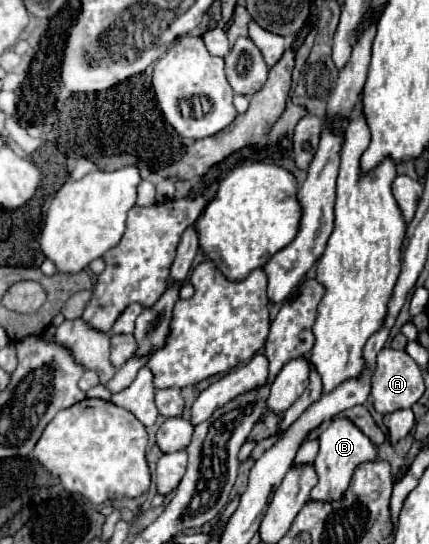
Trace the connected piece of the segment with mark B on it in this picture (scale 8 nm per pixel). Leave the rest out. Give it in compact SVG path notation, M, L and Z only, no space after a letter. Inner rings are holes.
M335 418L319 436L321 448L319 454L315 458L315 470L319 476L317 486L311 490L311 498L319 500L319 502L331 502L331 500L339 500L343 496L343 492L349 486L349 480L353 476L353 470L367 460L375 460L377 458L377 450L375 444L349 420L349 418Z

